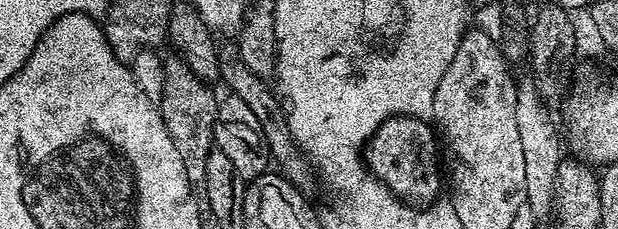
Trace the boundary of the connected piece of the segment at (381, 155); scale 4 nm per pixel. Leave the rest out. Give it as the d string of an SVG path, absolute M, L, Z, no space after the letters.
M397 114L385 119L366 142L363 161L369 173L401 201L421 208L438 201L441 186L443 190L443 170L437 167L437 154L439 158L439 138L434 127L424 118Z

